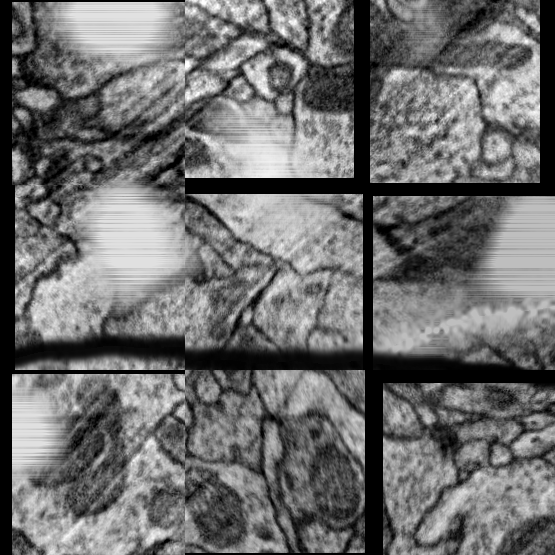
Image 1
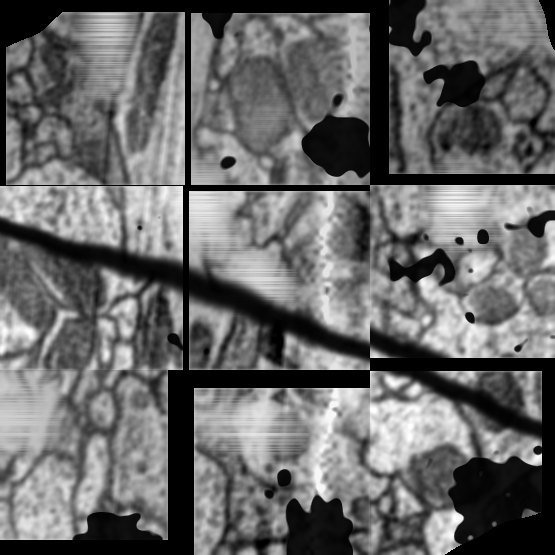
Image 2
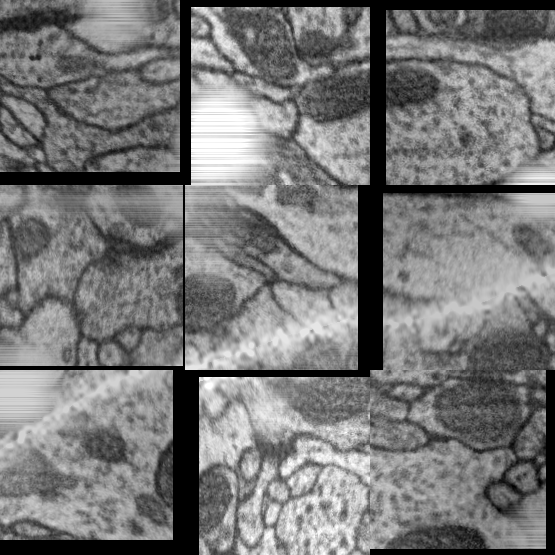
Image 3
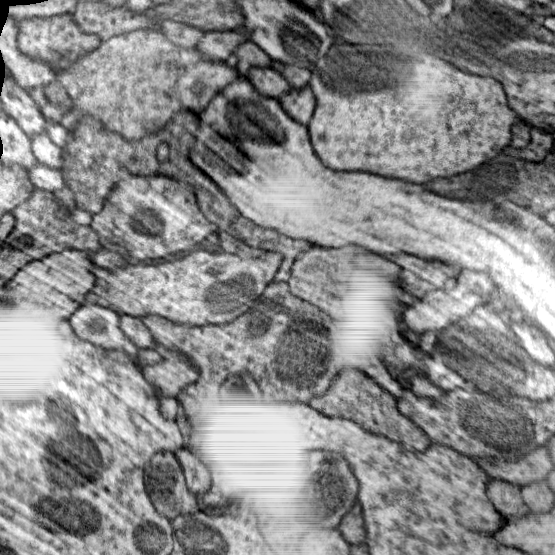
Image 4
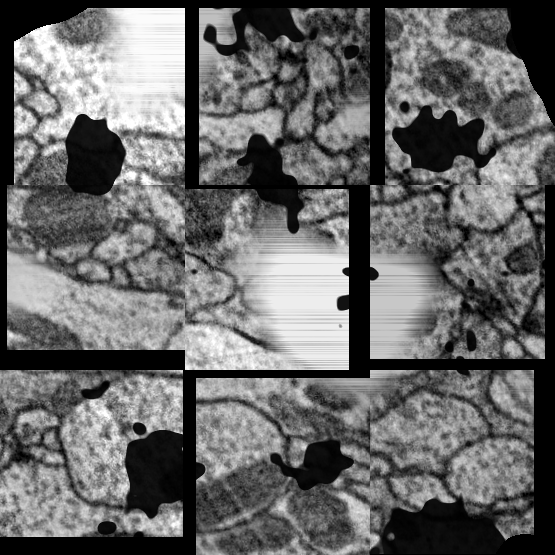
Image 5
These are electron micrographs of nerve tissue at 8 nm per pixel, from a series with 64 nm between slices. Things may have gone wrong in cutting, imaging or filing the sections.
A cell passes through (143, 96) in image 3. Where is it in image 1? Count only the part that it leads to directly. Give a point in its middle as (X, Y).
(144, 101)

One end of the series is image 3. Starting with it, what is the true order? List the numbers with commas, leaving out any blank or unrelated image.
3, 5, 2, 4, 1

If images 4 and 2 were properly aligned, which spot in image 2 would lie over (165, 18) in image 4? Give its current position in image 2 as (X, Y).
(86, 470)

